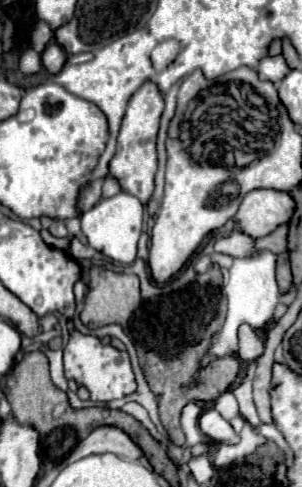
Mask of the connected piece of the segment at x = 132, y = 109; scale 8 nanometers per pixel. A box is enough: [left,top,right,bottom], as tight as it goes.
[109,82,163,206]

